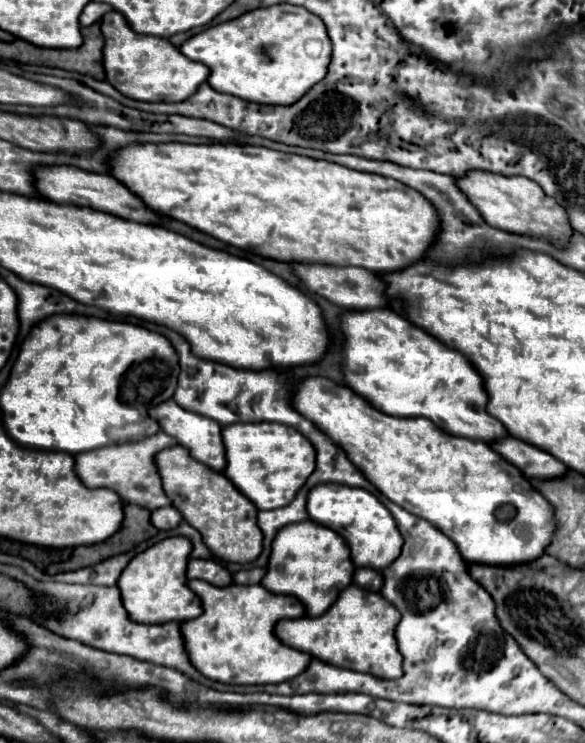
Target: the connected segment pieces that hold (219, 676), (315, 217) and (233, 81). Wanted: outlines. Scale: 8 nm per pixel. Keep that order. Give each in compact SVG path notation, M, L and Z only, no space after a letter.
M190 580L188 586L202 598L204 612L194 620L184 622L182 634L192 664L206 678L224 684L280 684L306 670L312 656L282 644L274 634L278 620L300 618L306 614L298 598L274 594L262 584L232 584L218 588L202 580Z
M132 144L126 146L124 150L118 152L118 156L112 160L112 176L126 184L128 190L132 190L134 194L142 196L144 202L156 210L158 214L166 214L174 220L186 222L222 242L228 242L236 248L242 248L246 252L258 254L262 258L270 258L276 262L300 262L300 264L328 264L328 266L360 266L366 268L374 274L392 274L398 270L404 270L406 266L422 260L426 256L426 250L436 242L438 234L440 234L440 218L438 212L434 210L434 206L422 196L418 194L418 190L400 184L398 180L386 178L386 176L378 176L378 174L362 174L358 170L350 170L346 166L334 164L334 162L326 162L326 160L314 160L308 156L298 156L298 154L284 154L284 152L276 152L264 146L234 146L234 144L202 144L202 146L194 146L194 144Z
M274 4L266 8L256 8L246 12L234 20L228 20L218 26L210 26L200 34L192 36L180 46L180 52L190 60L202 62L210 68L208 84L226 94L234 94L242 100L270 104L270 106L292 106L298 98L302 98L316 82L326 76L330 64L330 38L326 34L326 26L322 18L312 14L310 10L294 4Z

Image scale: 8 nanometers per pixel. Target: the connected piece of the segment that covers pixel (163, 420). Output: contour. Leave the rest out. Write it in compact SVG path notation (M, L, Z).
M166 400L166 402L158 404L156 408L150 410L150 416L160 422L160 428L166 434L172 434L178 440L178 444L186 446L196 460L210 466L212 470L218 470L218 472L224 470L226 454L222 450L222 426L218 422L214 422L214 420L202 416L202 414L190 412L190 410L182 408L182 406L178 406L174 400Z

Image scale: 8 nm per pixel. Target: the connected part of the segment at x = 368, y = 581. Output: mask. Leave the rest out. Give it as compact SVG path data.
M356 568L354 584L364 588L364 590L370 590L370 592L380 592L380 588L382 588L382 574L378 570Z

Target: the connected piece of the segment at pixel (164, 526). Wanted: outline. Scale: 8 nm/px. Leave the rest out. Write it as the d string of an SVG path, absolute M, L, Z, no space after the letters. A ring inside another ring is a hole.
M164 506L152 512L152 524L158 530L174 530L182 522L182 514L174 506Z

